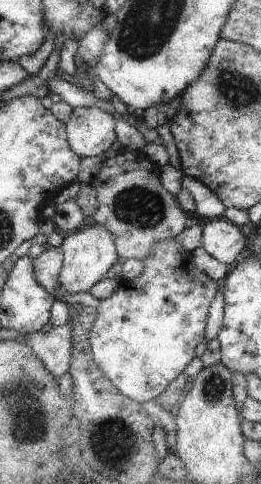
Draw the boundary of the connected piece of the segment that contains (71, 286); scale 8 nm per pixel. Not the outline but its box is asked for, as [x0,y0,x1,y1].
[60,225,122,295]

